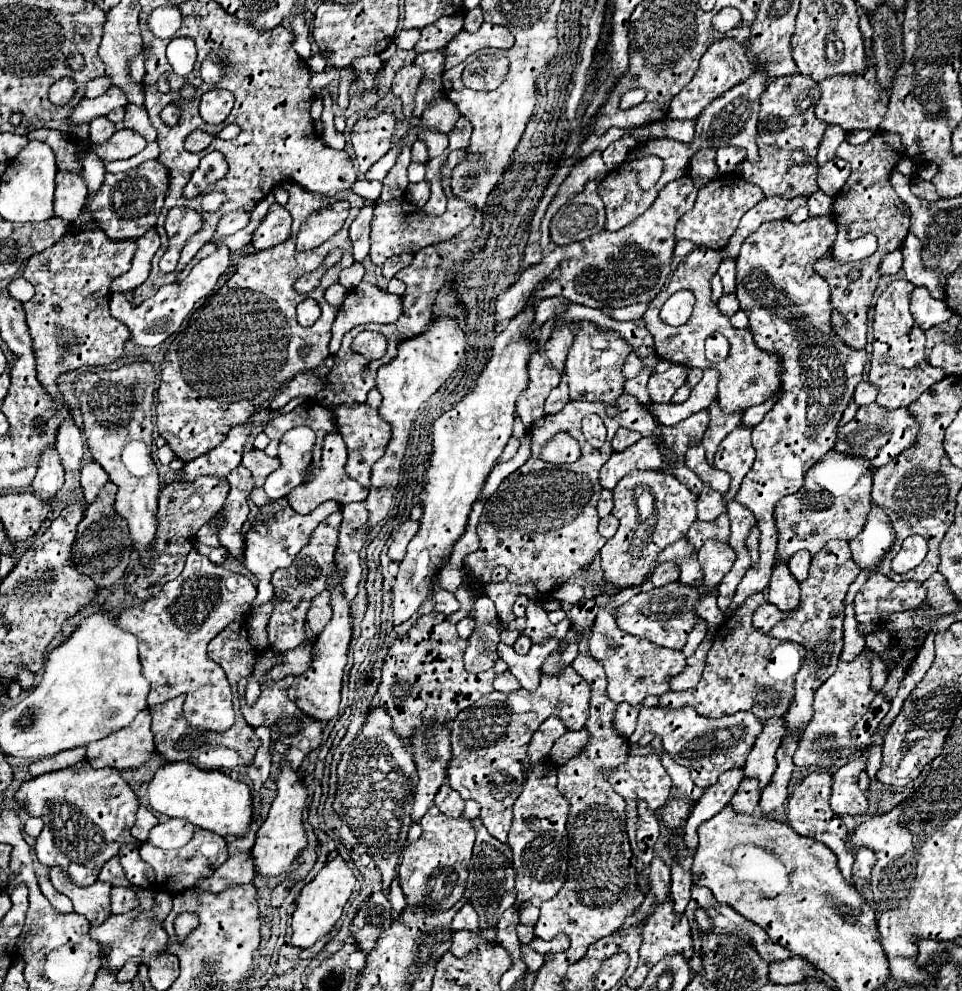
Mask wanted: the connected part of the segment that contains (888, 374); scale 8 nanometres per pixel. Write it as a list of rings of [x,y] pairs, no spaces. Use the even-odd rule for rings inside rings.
[[[895,279],[879,295],[873,309],[873,357],[869,367],[869,383],[877,387],[875,403],[889,411],[911,405],[923,391],[945,377],[943,369],[931,367],[929,361],[925,361],[925,333],[919,325],[915,325],[915,319],[909,313],[913,289],[915,287],[907,279]]]

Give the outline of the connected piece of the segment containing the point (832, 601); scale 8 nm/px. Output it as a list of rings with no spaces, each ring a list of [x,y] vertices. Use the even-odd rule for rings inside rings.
[[[827,541],[827,545],[813,557],[809,579],[801,583],[801,603],[797,611],[779,621],[767,635],[781,639],[781,641],[795,641],[801,643],[807,651],[805,661],[795,675],[795,693],[785,715],[787,729],[803,729],[811,721],[811,705],[815,691],[835,673],[841,649],[843,649],[843,619],[845,619],[845,595],[849,585],[859,575],[859,567],[851,561],[849,541]]]

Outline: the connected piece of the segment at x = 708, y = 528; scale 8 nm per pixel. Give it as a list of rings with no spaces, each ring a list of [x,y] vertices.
[[[721,513],[715,521],[695,521],[691,529],[687,531],[685,538],[698,551],[707,539],[717,539],[717,541],[729,541],[729,521],[727,513]]]

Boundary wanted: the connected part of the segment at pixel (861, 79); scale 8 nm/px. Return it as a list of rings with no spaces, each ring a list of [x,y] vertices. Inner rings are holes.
[[[867,13],[861,15],[861,33],[863,41],[867,47],[867,65],[863,73],[859,75],[837,75],[837,77],[827,77],[819,83],[821,87],[821,99],[815,107],[815,115],[825,121],[827,125],[841,125],[845,131],[855,131],[855,129],[867,129],[867,131],[877,131],[877,127],[883,121],[883,115],[887,113],[889,105],[889,93],[883,91],[883,85],[877,81],[877,69],[873,61],[873,51],[871,51],[871,37],[873,37],[873,27],[869,23]]]

